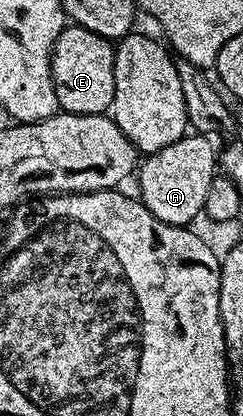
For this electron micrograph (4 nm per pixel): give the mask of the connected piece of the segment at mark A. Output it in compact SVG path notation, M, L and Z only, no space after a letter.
M185 134L179 139L178 144L170 144L161 152L152 152L146 157L147 160L138 165L137 177L139 176L138 199L150 212L161 222L166 224L190 225L191 219L197 217L203 210L203 199L209 194L209 182L213 178L213 152L211 156L212 141L203 134Z

